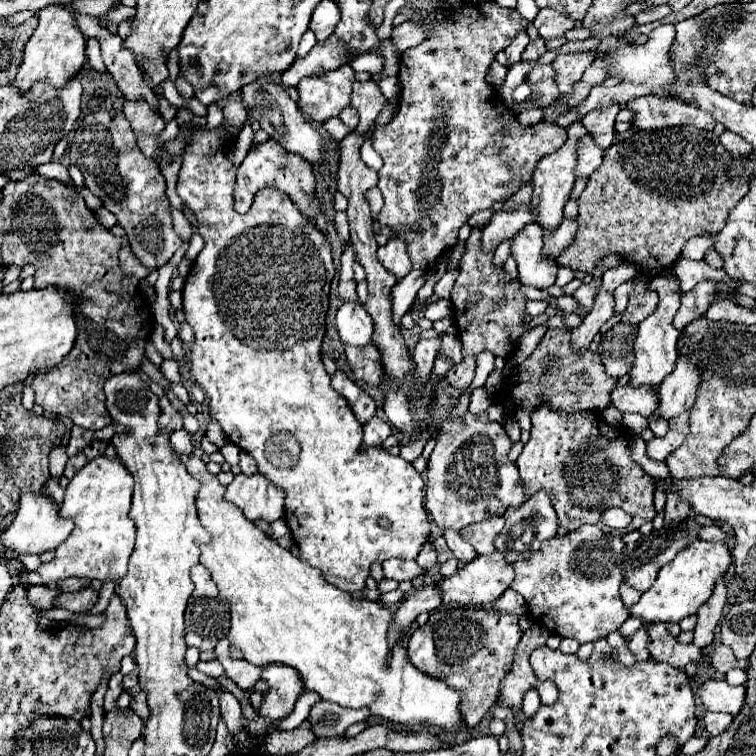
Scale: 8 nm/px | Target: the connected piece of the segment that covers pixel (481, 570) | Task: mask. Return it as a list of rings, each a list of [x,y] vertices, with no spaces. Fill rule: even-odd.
[[[495,551],[493,555],[479,555],[475,561],[467,563],[463,569],[459,569],[453,577],[443,579],[439,583],[439,595],[445,605],[459,605],[459,607],[487,607],[491,605],[511,583],[515,577],[511,565],[505,561],[505,555]]]

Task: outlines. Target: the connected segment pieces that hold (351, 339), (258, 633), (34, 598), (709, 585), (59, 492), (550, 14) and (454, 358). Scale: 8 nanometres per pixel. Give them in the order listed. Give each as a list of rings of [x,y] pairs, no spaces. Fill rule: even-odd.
[[[345,303],[337,311],[337,329],[339,337],[345,345],[371,345],[371,335],[373,335],[373,319],[371,315],[363,309],[361,303]]]
[[[177,453],[183,459],[189,473],[199,479],[201,487],[197,491],[197,517],[201,525],[211,533],[211,541],[205,545],[201,553],[201,565],[211,571],[211,577],[221,593],[231,605],[231,631],[227,635],[229,643],[243,651],[245,661],[253,665],[269,665],[283,663],[291,665],[301,673],[307,691],[315,691],[325,701],[335,701],[341,707],[369,707],[371,715],[385,717],[395,723],[415,725],[415,723],[431,723],[445,731],[457,731],[463,727],[459,701],[461,695],[455,689],[449,689],[441,679],[433,679],[417,671],[405,653],[403,643],[399,641],[389,651],[387,629],[393,619],[393,613],[387,607],[379,607],[367,599],[355,599],[349,593],[329,585],[321,571],[299,561],[289,549],[277,545],[275,539],[257,529],[239,507],[225,501],[225,487],[211,475],[205,463],[197,455]]]
[[[31,585],[27,589],[27,599],[29,603],[33,603],[33,607],[37,607],[39,611],[43,609],[53,609],[53,601],[61,591],[55,587],[45,587],[45,585]]]
[[[701,541],[689,543],[685,551],[679,551],[671,563],[661,567],[655,585],[641,595],[639,603],[631,607],[631,615],[643,617],[645,623],[679,623],[681,619],[695,615],[697,609],[713,595],[717,579],[721,579],[731,565],[729,545],[725,541]]]
[[[51,477],[48,480],[48,492],[45,494],[52,496],[58,504],[62,504],[65,495],[65,489],[62,488],[57,479]]]
[[[541,9],[537,13],[533,25],[543,39],[553,39],[553,37],[561,37],[565,31],[573,29],[575,21],[571,17],[567,17],[565,13],[559,13],[553,9]]]
[[[445,333],[441,335],[441,349],[437,353],[435,359],[435,367],[433,367],[433,375],[435,377],[445,377],[445,373],[457,365],[462,360],[462,343],[457,339],[457,335]]]

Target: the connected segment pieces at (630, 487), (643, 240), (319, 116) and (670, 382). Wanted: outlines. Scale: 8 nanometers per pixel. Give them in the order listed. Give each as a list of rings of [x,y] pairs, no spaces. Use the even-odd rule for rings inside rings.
[[[541,405],[531,415],[533,427],[523,453],[519,455],[519,475],[525,497],[545,491],[557,513],[559,525],[567,531],[591,523],[601,527],[601,513],[609,507],[621,507],[631,515],[629,531],[639,529],[655,517],[651,477],[633,463],[629,455],[629,433],[613,429],[597,419],[597,413],[553,411]]]
[[[693,125],[687,127],[669,127],[657,131],[635,131],[629,139],[615,143],[603,151],[601,167],[589,177],[581,197],[579,197],[579,217],[577,217],[577,235],[573,245],[559,255],[557,263],[567,265],[575,271],[593,273],[597,263],[607,255],[619,255],[625,263],[637,269],[633,279],[633,291],[629,293],[629,305],[621,315],[621,321],[627,325],[639,325],[649,313],[657,309],[659,297],[655,291],[649,291],[649,277],[671,269],[679,259],[681,249],[691,237],[719,233],[725,227],[729,211],[747,195],[749,191],[749,171],[743,169],[735,175],[729,173],[731,153],[721,145],[719,137],[711,131],[701,131]]]
[[[351,65],[329,71],[321,77],[307,77],[299,83],[301,111],[315,123],[325,123],[331,117],[351,105],[351,85],[355,81],[355,71]]]
[[[677,359],[673,373],[661,383],[657,391],[659,405],[653,417],[671,421],[693,407],[697,385],[701,381],[697,367],[699,367],[697,359]]]

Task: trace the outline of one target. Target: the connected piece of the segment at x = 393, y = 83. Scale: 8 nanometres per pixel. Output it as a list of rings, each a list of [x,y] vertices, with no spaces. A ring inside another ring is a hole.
[[[381,77],[379,87],[381,87],[383,95],[387,97],[387,101],[395,101],[399,97],[399,81],[397,81],[397,77]]]

